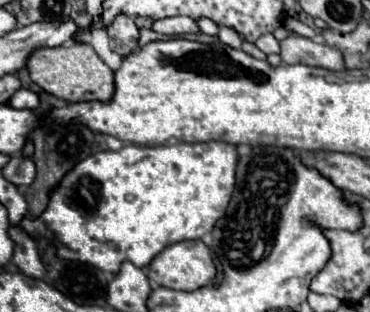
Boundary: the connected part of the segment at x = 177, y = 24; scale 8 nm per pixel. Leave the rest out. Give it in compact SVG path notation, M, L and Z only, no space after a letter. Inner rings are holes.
M166 17L166 19L154 21L152 29L164 35L182 35L182 33L196 33L198 25L190 17Z

